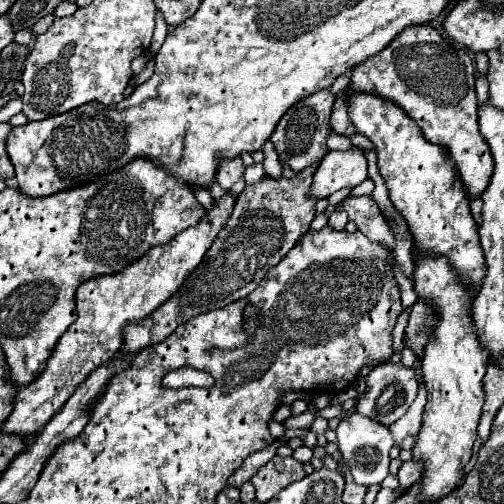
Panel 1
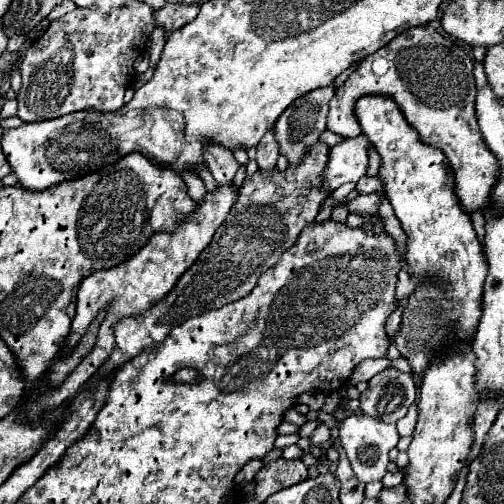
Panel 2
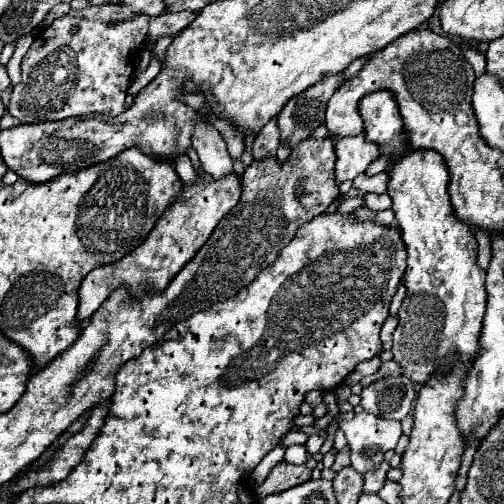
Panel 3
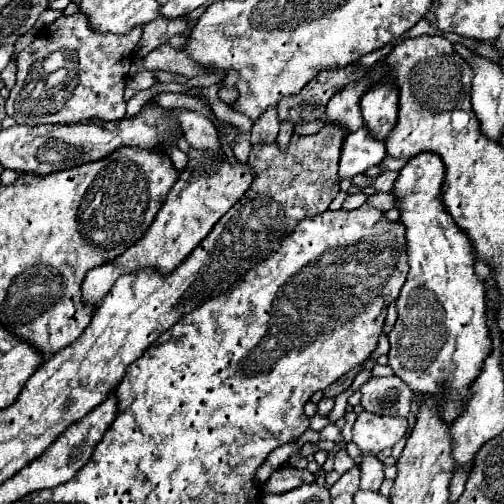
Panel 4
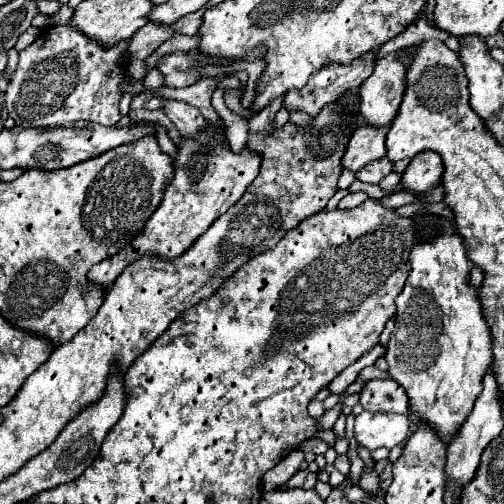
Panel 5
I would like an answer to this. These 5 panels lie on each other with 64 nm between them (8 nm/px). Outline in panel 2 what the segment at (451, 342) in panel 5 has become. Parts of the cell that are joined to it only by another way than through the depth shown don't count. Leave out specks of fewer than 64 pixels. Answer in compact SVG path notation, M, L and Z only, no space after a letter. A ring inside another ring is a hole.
M362 96L356 102L356 118L364 136L382 156L380 178L384 192L408 238L408 272L416 286L422 288L408 296L402 324L394 338L400 356L410 362L412 374L422 376L454 336L464 344L472 344L482 312L482 284L488 272L486 258L470 216L456 200L454 176L444 152L418 140L416 130L408 126L402 110L390 96Z

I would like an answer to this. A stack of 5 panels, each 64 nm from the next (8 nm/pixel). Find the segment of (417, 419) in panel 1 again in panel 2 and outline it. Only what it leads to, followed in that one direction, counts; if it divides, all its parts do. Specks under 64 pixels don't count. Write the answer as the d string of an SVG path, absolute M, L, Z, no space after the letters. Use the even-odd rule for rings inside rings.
M412 404L412 408L408 410L408 414L396 424L400 436L412 436L414 426L416 426L416 418L418 418L418 414L414 414L414 408L416 408L416 404Z

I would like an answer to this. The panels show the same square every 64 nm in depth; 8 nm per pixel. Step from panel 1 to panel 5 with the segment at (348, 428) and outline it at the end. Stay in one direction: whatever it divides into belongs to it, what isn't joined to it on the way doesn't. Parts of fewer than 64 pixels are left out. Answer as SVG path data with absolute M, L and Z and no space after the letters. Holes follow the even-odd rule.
M364 410L356 416L354 438L368 450L380 446L394 448L408 438L408 424L408 414L380 414Z

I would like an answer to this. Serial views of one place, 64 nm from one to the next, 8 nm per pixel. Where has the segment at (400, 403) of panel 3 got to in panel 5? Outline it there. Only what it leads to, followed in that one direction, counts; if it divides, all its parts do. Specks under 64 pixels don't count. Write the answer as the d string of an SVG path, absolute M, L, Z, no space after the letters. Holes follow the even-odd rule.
M370 380L360 392L360 404L370 412L408 412L408 396L394 380Z

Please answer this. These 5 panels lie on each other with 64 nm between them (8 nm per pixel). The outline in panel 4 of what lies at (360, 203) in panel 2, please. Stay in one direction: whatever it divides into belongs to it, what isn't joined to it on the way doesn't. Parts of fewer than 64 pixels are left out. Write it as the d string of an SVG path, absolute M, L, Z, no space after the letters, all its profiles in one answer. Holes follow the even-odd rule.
M378 192L378 194L374 194L374 196L368 196L368 204L372 204L374 208L386 212L397 207L397 200L392 192L388 192L388 194L380 194L380 192Z

